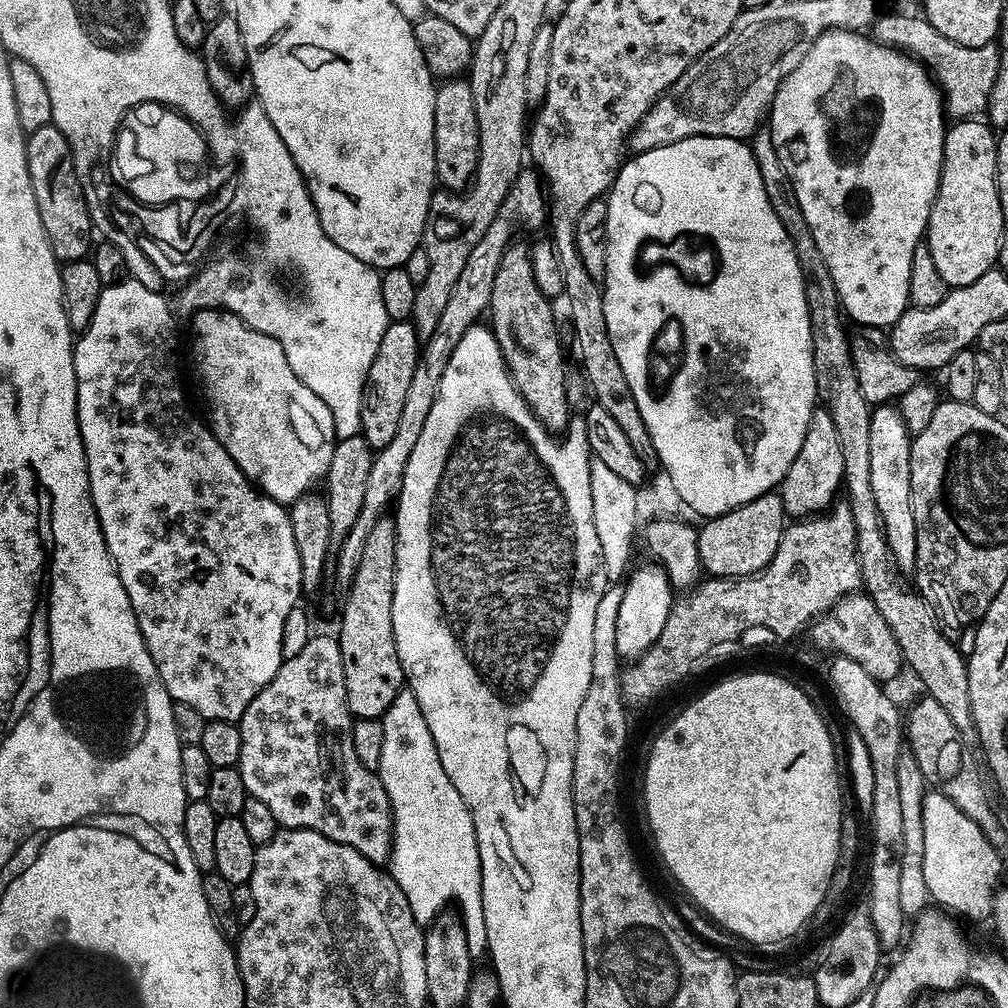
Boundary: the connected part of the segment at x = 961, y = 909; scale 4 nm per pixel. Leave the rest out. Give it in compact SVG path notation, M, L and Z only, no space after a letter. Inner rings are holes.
M935 790L925 791L924 794L922 834L922 870L929 897L935 903L937 900L941 909L957 917L965 916L968 920L987 921L991 917L992 903L1001 883L1000 853L992 847L992 843L984 837L984 832L973 820L966 818L966 814L962 814L962 810L958 810L958 806L950 802L950 798Z

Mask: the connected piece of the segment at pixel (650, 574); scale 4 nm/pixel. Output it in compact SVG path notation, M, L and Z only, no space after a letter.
M647 563L636 573L633 571L627 577L628 585L623 585L622 588L622 606L618 606L616 623L616 654L624 662L637 660L639 656L646 654L646 650L650 650L650 646L654 646L654 642L658 642L658 634L662 634L662 626L666 626L666 618L674 603L670 577L664 573L661 565Z

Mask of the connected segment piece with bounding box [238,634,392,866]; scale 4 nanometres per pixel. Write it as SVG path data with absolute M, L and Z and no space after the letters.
M314 634L294 658L281 663L278 674L246 706L239 720L242 754L239 769L250 796L270 809L280 828L309 828L354 846L372 864L389 863L392 855L392 807L379 775L358 762L352 737L352 711L346 702L346 678L342 670L342 650L335 635Z

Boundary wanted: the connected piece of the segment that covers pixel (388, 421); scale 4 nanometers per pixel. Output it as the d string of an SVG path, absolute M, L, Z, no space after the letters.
M406 320L391 321L386 334L382 334L382 342L378 342L378 354L374 354L374 362L370 362L370 370L366 374L360 419L360 435L373 450L386 446L386 442L390 442L398 431L402 406L406 403L416 363L420 361L421 347L422 341L416 327Z

